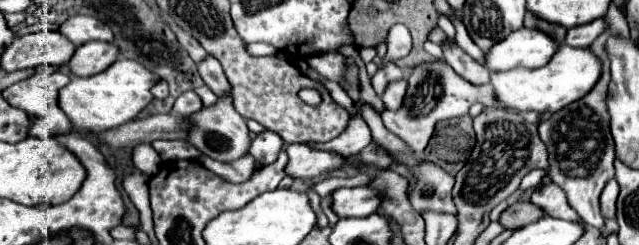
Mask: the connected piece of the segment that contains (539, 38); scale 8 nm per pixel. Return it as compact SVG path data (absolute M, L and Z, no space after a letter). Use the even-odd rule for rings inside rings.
M521 28L511 32L505 40L495 44L487 54L487 68L493 72L503 72L511 68L541 68L559 44L537 28Z

